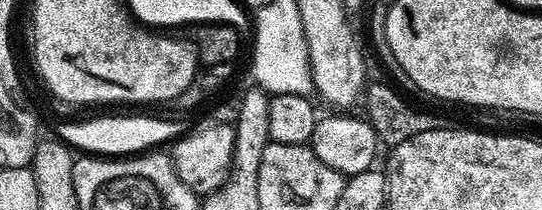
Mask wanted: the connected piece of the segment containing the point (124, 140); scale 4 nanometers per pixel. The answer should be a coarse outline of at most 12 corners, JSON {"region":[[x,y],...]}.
{"region":[[108,114],[59,126],[80,152],[125,157],[189,131],[184,120]]}

